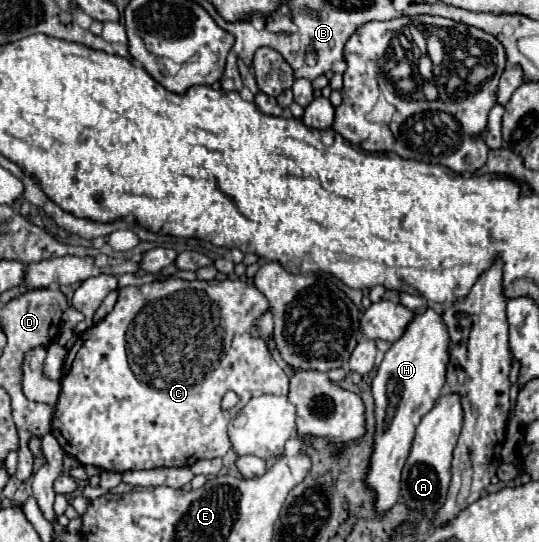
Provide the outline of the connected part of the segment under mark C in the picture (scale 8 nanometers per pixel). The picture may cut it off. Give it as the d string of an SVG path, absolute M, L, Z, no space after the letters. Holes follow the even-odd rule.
M170 278L166 282L150 282L142 286L126 286L118 294L118 302L114 304L112 312L102 318L98 324L88 328L86 332L78 334L76 342L68 350L64 370L62 370L62 380L60 380L60 398L56 404L56 412L52 418L52 434L62 446L62 450L70 456L74 456L80 464L84 466L98 466L102 470L112 470L112 472L128 472L128 470L150 470L150 468L160 468L160 466L192 466L198 460L204 458L218 458L224 456L230 450L230 440L228 440L228 422L240 412L240 408L254 396L262 394L278 394L286 396L288 394L288 376L286 372L278 366L278 362L272 358L266 342L262 338L252 338L252 326L258 322L260 314L266 312L268 300L264 294L254 284L248 284L246 280L178 280ZM232 390L238 394L238 404L232 410L222 410L220 402L224 394Z

